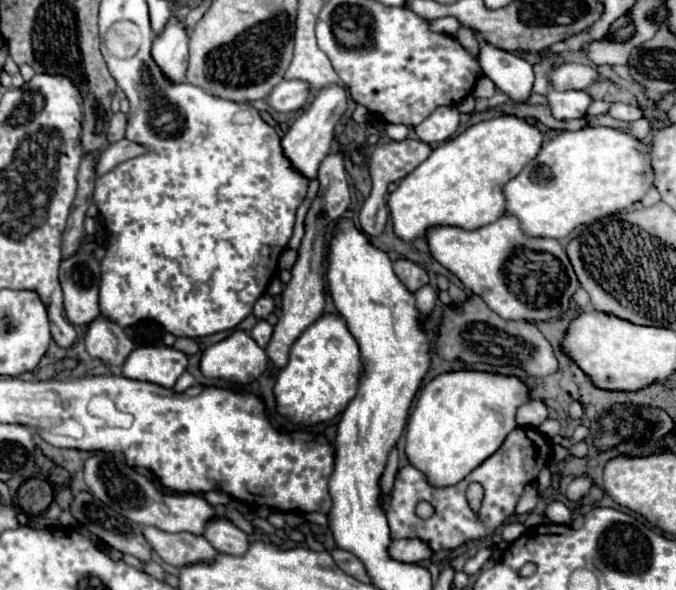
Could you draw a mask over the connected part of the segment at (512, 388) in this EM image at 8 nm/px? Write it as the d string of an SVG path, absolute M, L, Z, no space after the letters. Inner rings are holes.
M453 371L435 377L425 385L417 397L415 409L407 423L405 435L405 459L409 465L419 469L427 483L433 487L449 487L465 479L475 467L489 459L515 429L515 411L519 405L529 401L527 387L517 377L479 373L479 371Z

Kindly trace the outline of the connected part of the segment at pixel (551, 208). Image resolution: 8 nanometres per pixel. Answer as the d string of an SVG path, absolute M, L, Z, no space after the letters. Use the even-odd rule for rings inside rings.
M585 127L581 131L563 131L549 139L537 157L527 163L517 177L503 187L507 213L517 217L519 227L529 237L567 237L575 227L591 223L595 219L613 215L631 203L641 201L645 191L653 185L651 171L651 147L639 139L611 129L611 127Z

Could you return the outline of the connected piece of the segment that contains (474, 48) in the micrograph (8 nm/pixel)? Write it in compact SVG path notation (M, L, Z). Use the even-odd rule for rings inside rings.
M461 27L457 33L457 41L467 49L467 53L471 53L471 57L479 57L479 43L477 37L473 35L473 31L469 27Z

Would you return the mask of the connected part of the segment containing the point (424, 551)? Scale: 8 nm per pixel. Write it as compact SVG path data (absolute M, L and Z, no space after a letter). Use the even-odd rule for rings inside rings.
M397 539L391 543L389 553L393 559L405 563L419 563L423 559L433 557L433 549L427 545L427 541L419 541L419 539Z

